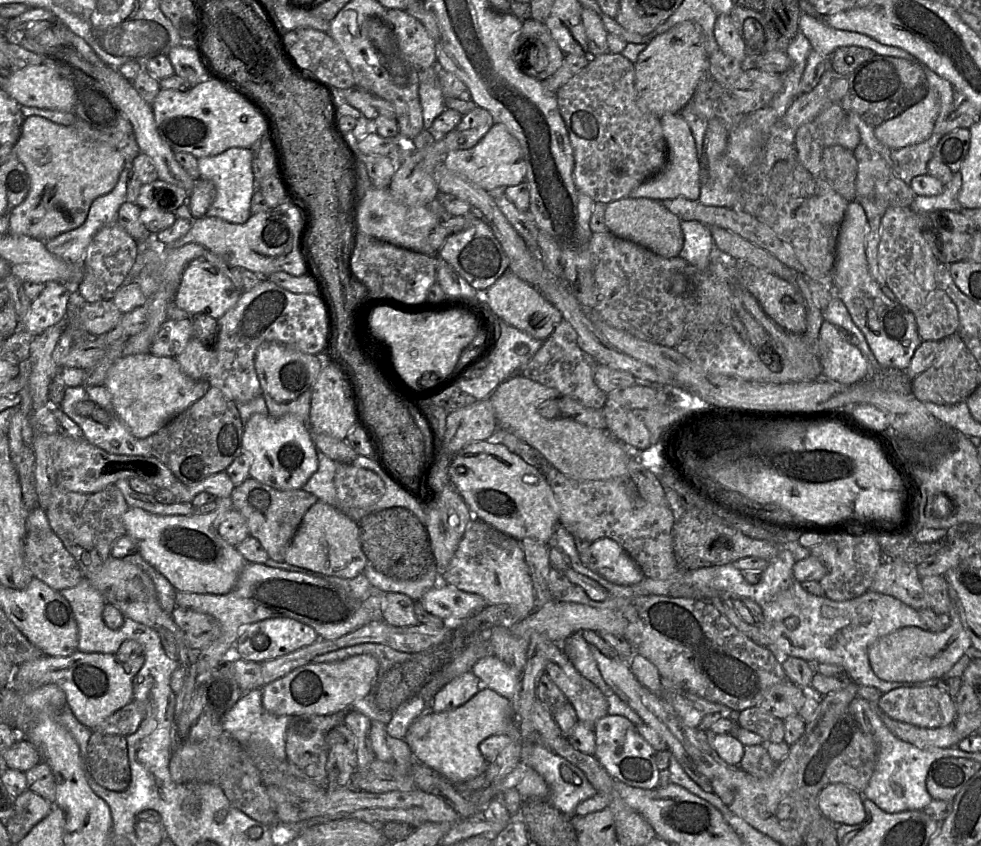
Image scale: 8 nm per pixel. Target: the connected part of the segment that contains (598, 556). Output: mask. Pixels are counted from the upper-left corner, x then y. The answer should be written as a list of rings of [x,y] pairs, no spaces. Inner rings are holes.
[[[613,539],[592,541],[589,550],[596,564],[596,572],[611,583],[632,585],[645,578],[640,566]]]

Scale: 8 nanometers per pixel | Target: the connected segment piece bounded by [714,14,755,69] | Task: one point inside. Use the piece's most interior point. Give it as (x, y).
(730, 42)

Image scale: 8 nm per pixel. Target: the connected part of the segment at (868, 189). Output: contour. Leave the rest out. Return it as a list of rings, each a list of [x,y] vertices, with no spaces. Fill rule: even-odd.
[[[862,141],[853,152],[858,163],[855,201],[858,196],[865,196],[881,198],[888,206],[912,206],[917,194],[896,175],[880,153]]]

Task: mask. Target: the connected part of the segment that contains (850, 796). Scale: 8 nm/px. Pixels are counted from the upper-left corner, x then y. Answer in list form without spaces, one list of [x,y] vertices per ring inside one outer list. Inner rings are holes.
[[[841,783],[830,784],[822,789],[818,797],[818,807],[836,825],[861,824],[866,817],[861,793]]]

